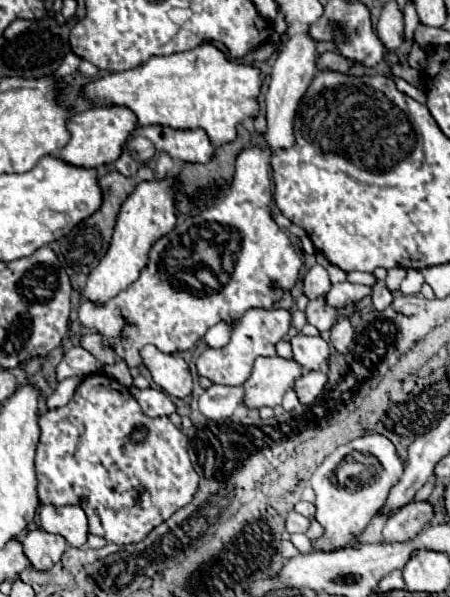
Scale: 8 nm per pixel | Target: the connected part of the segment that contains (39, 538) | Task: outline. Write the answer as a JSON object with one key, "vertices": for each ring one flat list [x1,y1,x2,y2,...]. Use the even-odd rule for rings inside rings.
{"vertices":[[45,530,27,532,23,540,23,554,33,564,35,570,51,570,69,548,67,540,57,534,49,534]]}

